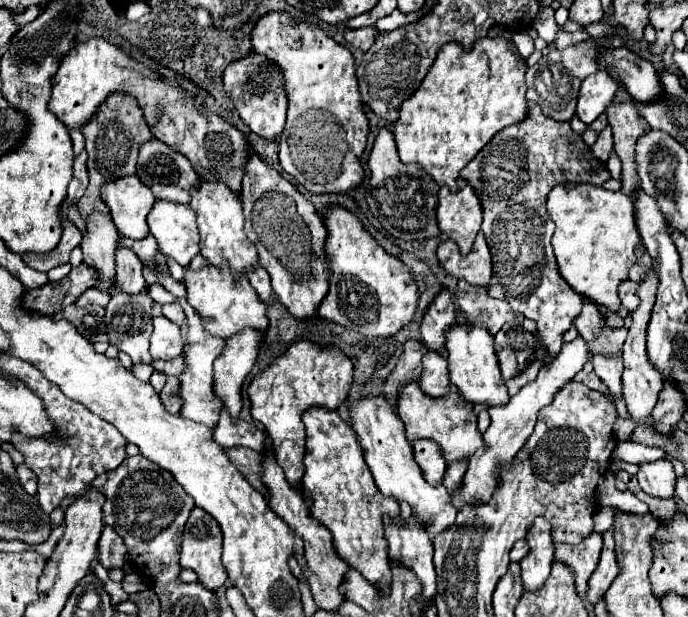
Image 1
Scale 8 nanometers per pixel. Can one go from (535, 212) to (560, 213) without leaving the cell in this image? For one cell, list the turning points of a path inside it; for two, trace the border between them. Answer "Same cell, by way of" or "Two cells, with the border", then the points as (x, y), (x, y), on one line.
Two cells, with the border (576, 182), (565, 182), (555, 186), (549, 192), (547, 198), (546, 211), (556, 226), (552, 237), (552, 247), (558, 268)

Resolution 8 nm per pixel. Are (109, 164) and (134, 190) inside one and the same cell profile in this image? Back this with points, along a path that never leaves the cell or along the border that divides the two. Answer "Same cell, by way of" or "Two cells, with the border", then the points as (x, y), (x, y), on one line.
Two cells, with the border (109, 215), (110, 209), (108, 209), (101, 196), (101, 188), (107, 182), (112, 182), (125, 176), (137, 175)

